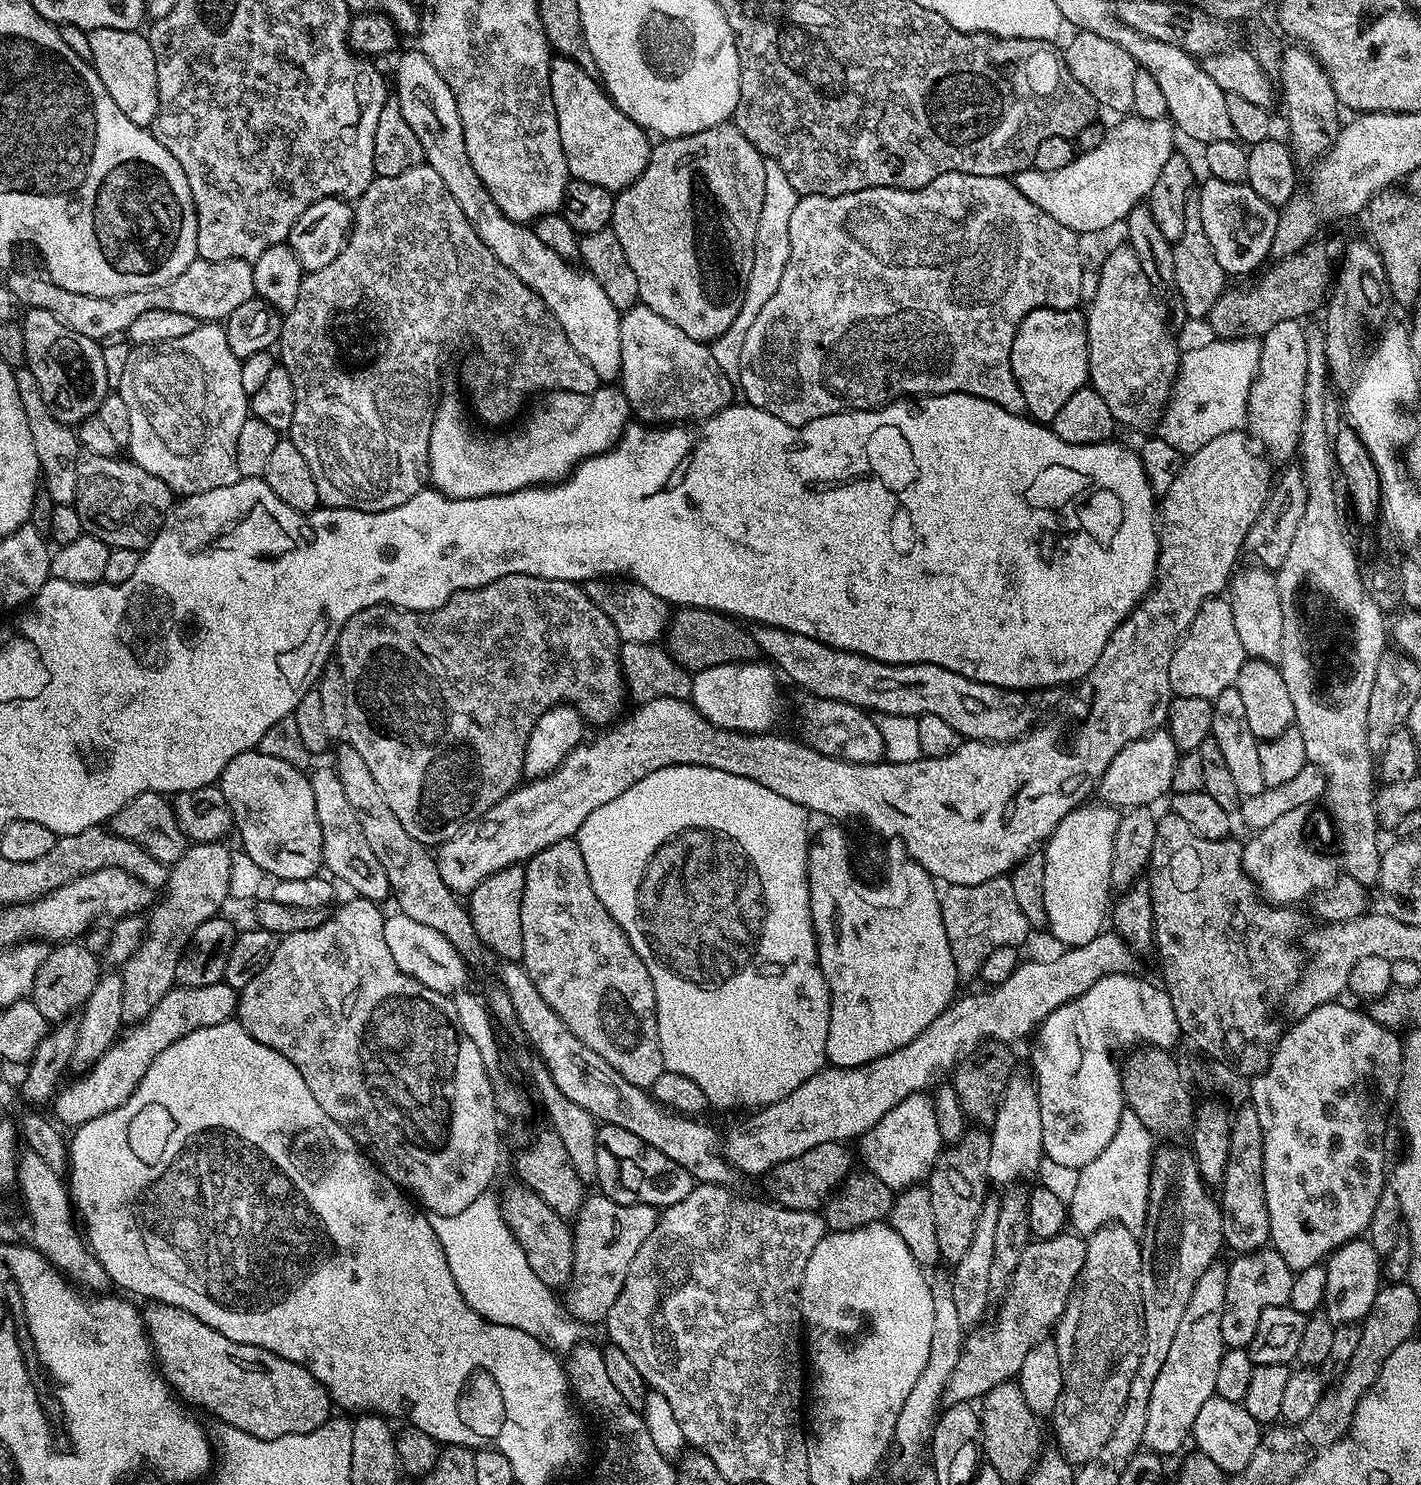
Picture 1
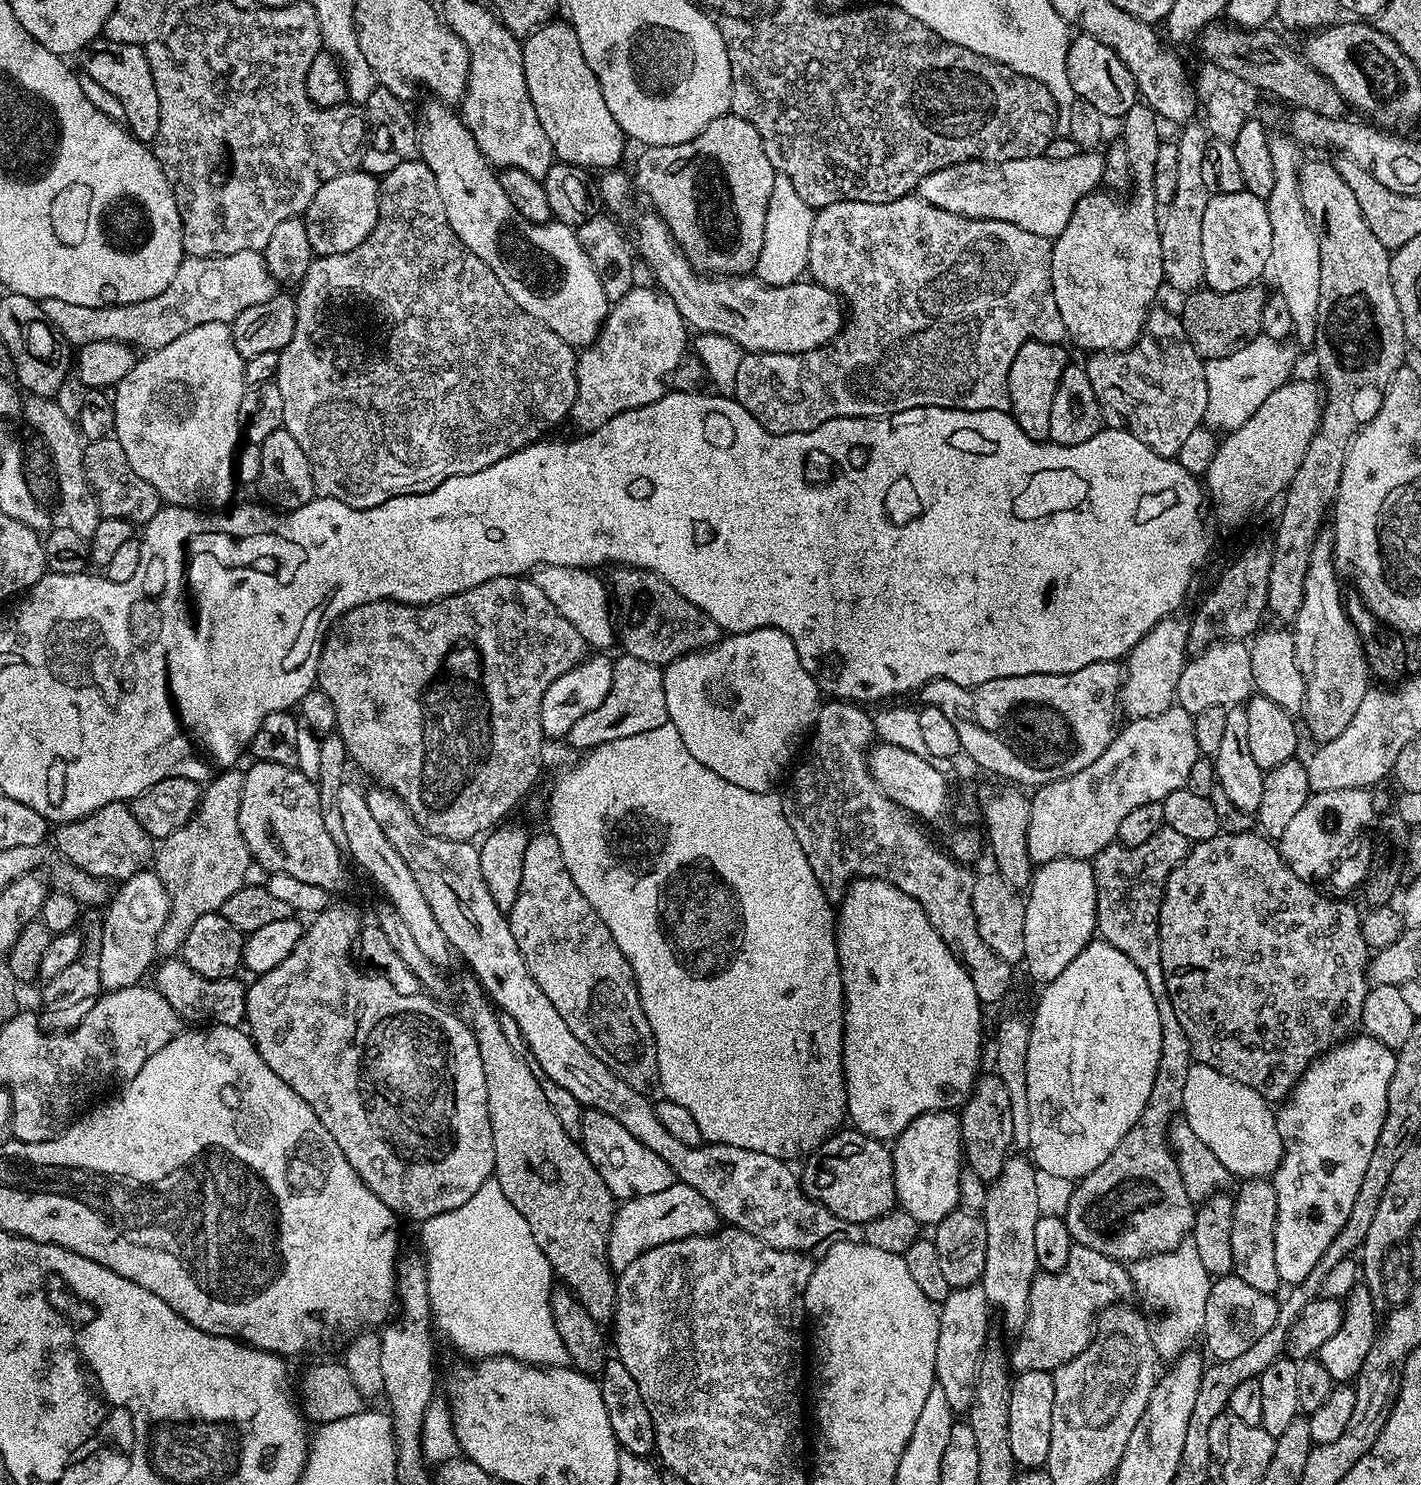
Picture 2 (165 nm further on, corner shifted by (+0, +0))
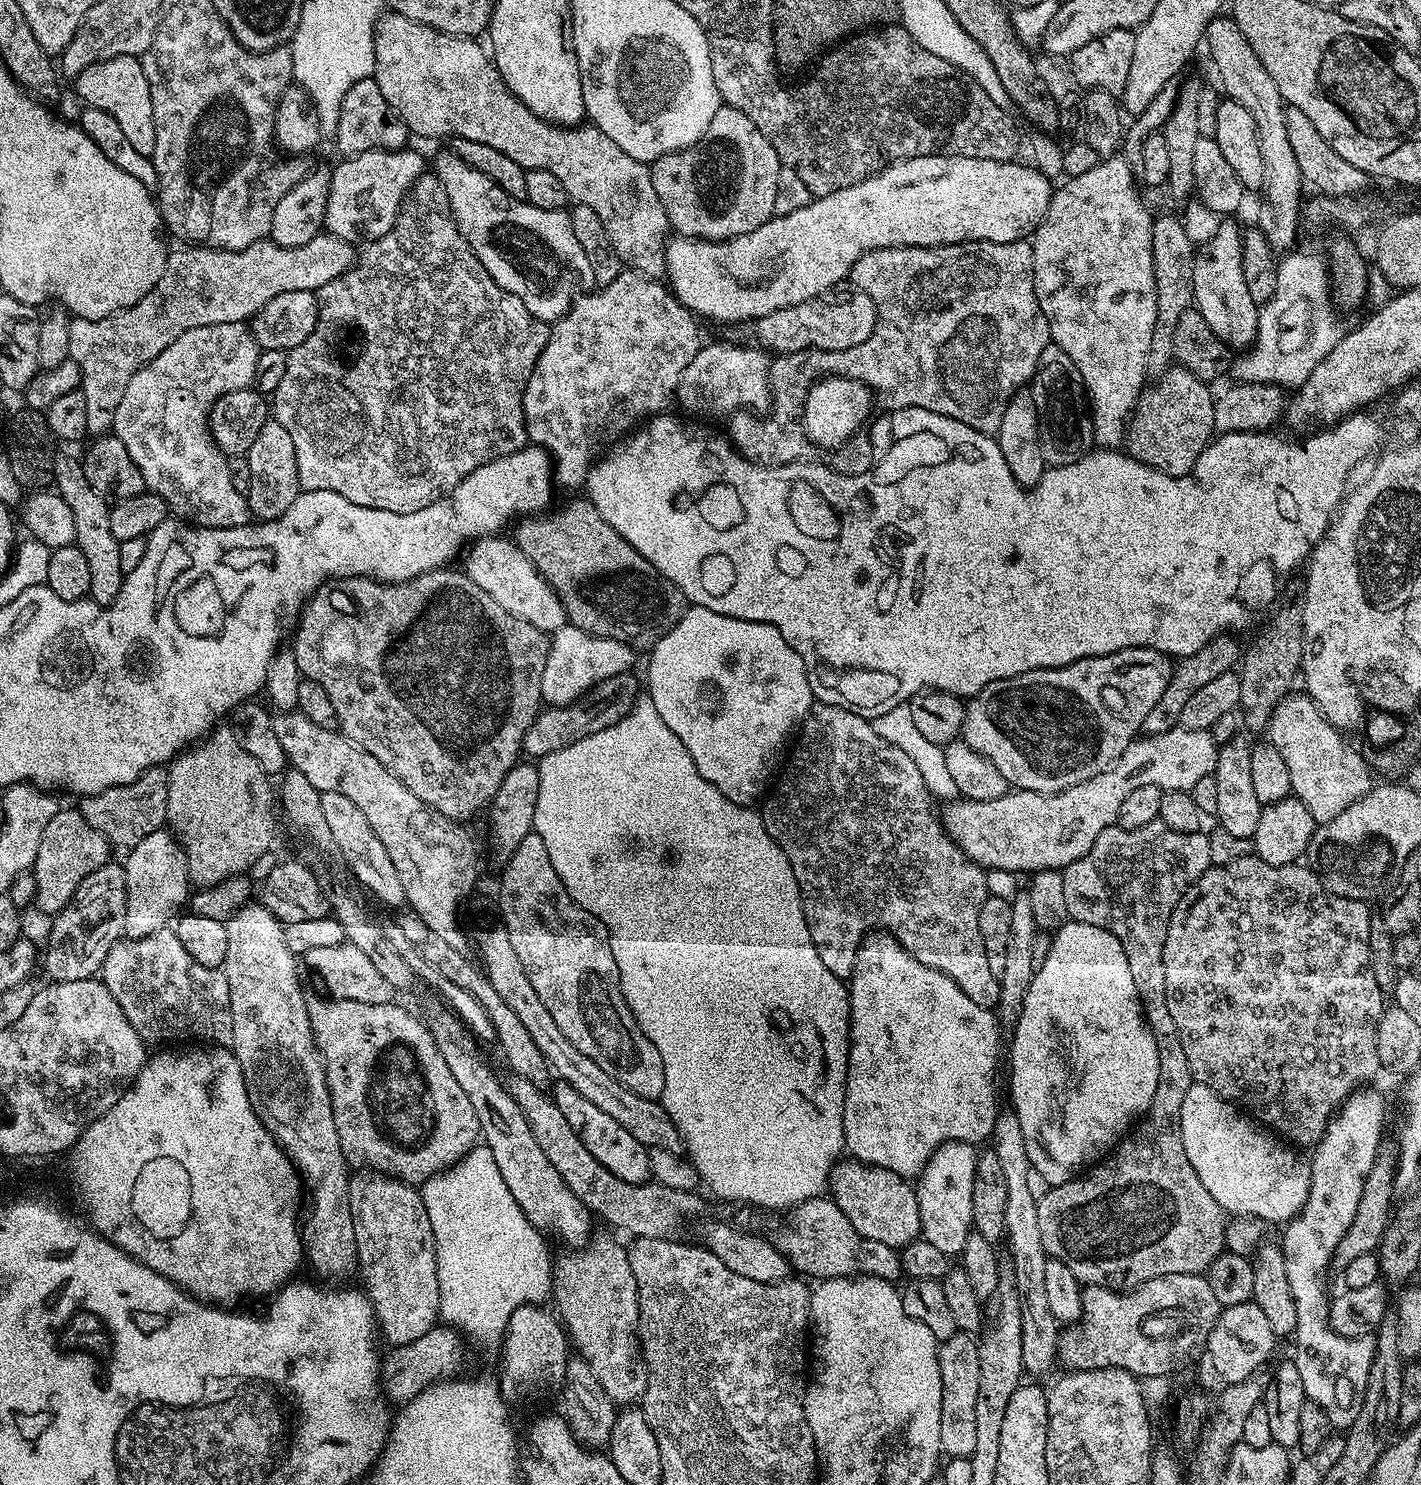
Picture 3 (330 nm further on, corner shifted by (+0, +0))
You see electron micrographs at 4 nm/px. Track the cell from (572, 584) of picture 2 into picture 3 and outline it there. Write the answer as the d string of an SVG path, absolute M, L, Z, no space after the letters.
M497 534L475 541L463 557L463 571L476 586L482 586L482 590L486 590L486 594L490 594L490 598L502 606L502 610L514 614L514 618L522 618L522 622L530 622L530 626L538 626L538 630L549 634L556 632L566 623L564 607L556 591L544 581L544 575L537 570L534 562L522 554L515 539L504 538Z

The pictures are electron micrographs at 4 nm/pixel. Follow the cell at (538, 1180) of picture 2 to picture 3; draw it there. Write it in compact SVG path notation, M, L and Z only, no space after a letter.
M597 1235L588 1241L583 1248L579 1250L568 1250L563 1254L565 1256L556 1256L552 1266L552 1290L551 1299L556 1299L555 1311L558 1313L559 1319L562 1321L564 1328L570 1337L571 1343L574 1345L575 1351L590 1366L590 1370L594 1370L594 1378L598 1378L598 1382L602 1382L602 1390L606 1390L606 1394L612 1399L616 1406L632 1406L643 1397L646 1386L648 1385L648 1368L644 1364L642 1355L642 1345L640 1343L640 1295L638 1294L638 1282L634 1278L634 1270L630 1270L630 1258L628 1257L628 1248L620 1245L618 1241L611 1240L608 1236Z

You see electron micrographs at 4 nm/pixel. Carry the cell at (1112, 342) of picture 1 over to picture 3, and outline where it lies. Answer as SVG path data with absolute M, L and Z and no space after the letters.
M1179 366L1169 367L1163 376L1155 381L1156 384L1141 395L1136 408L1132 411L1126 429L1126 451L1138 462L1150 466L1154 470L1162 470L1162 474L1184 476L1192 471L1194 462L1202 454L1202 450L1214 436L1214 392L1209 385L1200 380L1190 370Z

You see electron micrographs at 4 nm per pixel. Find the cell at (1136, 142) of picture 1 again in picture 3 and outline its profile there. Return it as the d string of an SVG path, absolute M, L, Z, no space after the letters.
M912 156L908 160L898 160L889 163L879 172L867 176L862 182L854 186L846 186L842 190L834 190L825 196L812 199L806 206L794 210L785 216L775 215L762 226L750 230L748 234L735 236L729 240L693 240L686 236L677 235L669 239L664 249L664 271L666 284L677 302L693 314L705 316L708 320L717 320L720 324L734 324L738 320L755 322L766 314L774 314L774 310L782 310L786 306L798 306L798 302L806 302L823 297L835 284L849 279L852 268L858 258L875 248L937 248L943 244L965 244L975 240L986 242L1002 242L1012 244L1016 240L1025 239L1036 231L1042 222L1046 210L1052 201L1054 184L1049 177L1040 171L1039 167L1027 168L1024 164L1016 164L1012 160L983 160L982 158L966 158L965 156Z

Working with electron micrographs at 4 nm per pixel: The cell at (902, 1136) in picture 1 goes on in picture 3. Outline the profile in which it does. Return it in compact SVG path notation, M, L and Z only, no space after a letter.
M946 1142L928 1159L914 1184L922 1238L950 1258L959 1257L963 1253L966 1238L974 1230L972 1203L977 1155L977 1149L966 1142Z

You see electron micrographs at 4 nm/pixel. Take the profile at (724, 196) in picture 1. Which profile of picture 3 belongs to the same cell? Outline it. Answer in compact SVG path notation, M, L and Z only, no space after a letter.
M721 106L718 114L714 114L714 122L710 122L706 134L702 134L698 142L651 161L650 167L654 191L662 201L662 210L666 210L673 233L693 240L729 240L748 234L776 215L774 193L778 190L780 159L762 130L758 130L748 115L737 108Z

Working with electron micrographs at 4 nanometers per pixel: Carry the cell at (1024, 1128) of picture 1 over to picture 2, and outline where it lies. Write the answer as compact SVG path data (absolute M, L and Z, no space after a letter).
M1009 1155L1008 1161L1002 1166L1002 1174L998 1174L998 1178L988 1184L988 1197L982 1213L982 1219L986 1226L986 1266L982 1283L989 1305L995 1311L996 1308L1000 1311L1001 1322L1012 1331L1012 1334L1019 1333L1020 1329L1024 1327L1025 1321L1028 1320L1030 1286L1038 1271L1034 1258L1034 1225L1038 1223L1038 1218L1041 1215L1038 1210L1036 1187L1034 1187L1037 1171L1036 1165L1027 1155Z

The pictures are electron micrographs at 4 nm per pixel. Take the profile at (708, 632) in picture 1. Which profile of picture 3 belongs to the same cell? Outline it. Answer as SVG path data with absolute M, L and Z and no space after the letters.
M581 498L555 508L543 514L523 517L515 525L517 528L514 539L522 554L526 554L526 558L534 562L537 570L544 575L544 581L556 591L556 596L564 607L567 623L591 636L629 644L633 650L653 648L684 616L684 596L668 579L660 575L657 568L646 562L646 558L642 558L642 554L638 554L638 550L630 546L630 542L626 542L626 538L622 538L622 534L618 534L618 530L614 530L614 526L610 526L610 522L602 518L602 514L598 514L591 500Z

